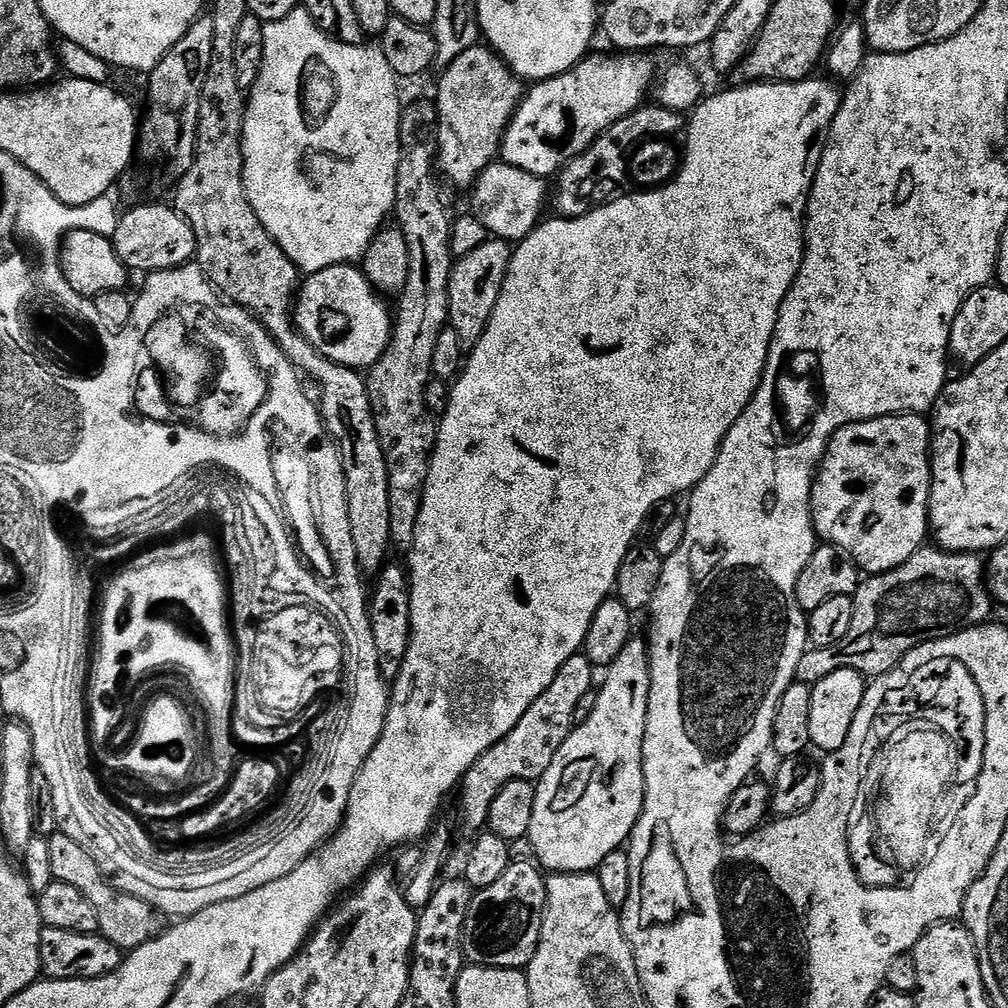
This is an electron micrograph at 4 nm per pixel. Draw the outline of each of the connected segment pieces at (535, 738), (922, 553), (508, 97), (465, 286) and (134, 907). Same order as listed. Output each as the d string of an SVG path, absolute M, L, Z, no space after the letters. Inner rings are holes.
M577 654L570 657L566 666L562 666L562 670L554 678L554 682L550 682L548 689L534 702L534 706L530 706L530 710L522 714L522 722L518 722L518 726L514 726L514 730L510 730L510 734L506 734L502 742L490 746L490 750L486 750L486 754L482 754L482 758L478 758L474 766L470 766L459 793L460 824L466 831L476 834L487 825L490 802L498 798L498 790L502 790L506 782L536 782L543 776L550 762L554 762L554 754L558 754L562 742L566 742L566 738L572 733L574 721L577 719L576 707L584 699L587 701L593 691L592 671L594 665L587 656Z
M925 546L902 566L880 576L869 575L854 599L854 622L850 622L848 639L832 648L809 647L798 662L799 683L817 684L826 674L843 668L858 670L866 678L884 676L920 644L993 619L994 601L988 591L985 561L975 552L946 552L939 546Z
M487 46L458 54L451 66L439 74L440 89L434 95L440 123L438 168L447 183L449 180L454 187L468 190L487 168L497 163L508 124L526 95L526 84Z
M488 238L485 244L472 248L457 259L450 274L450 310L448 323L460 335L464 346L478 343L486 334L486 326L498 306L504 279L512 261L513 245L507 240Z
M59 830L53 836L47 837L47 841L50 846L50 866L54 869L54 880L67 882L68 885L76 887L81 894L86 894L86 898L90 898L94 910L98 910L99 935L114 942L114 946L118 946L124 954L150 942L153 936L157 935L156 909L142 898L134 898L134 894L122 894L114 890L114 886L110 886L110 882L102 874L98 862L94 862L94 857L87 850L82 850L78 842L66 838L66 834Z

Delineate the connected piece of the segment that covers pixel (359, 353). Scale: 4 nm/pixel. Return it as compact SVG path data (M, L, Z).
M339 264L338 266L330 266L321 272L311 273L301 283L294 305L294 319L300 330L300 335L307 338L323 356L330 358L343 368L368 370L378 362L378 358L382 358L392 337L394 316L390 308L387 308L383 302L385 303L371 282L364 277L364 273L359 267Z

